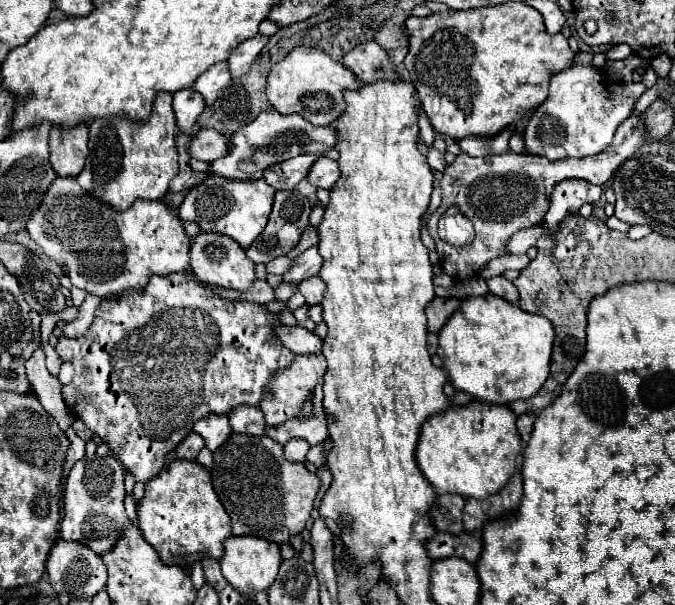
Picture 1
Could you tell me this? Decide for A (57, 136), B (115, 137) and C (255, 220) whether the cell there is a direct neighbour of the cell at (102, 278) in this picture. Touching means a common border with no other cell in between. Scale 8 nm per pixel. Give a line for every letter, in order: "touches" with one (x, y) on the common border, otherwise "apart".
A: touches (65, 176)
B: touches (131, 205)
C: touches (179, 216)

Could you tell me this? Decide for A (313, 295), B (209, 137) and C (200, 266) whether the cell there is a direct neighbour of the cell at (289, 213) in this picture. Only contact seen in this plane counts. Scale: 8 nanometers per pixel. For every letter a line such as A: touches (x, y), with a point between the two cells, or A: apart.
A: apart
B: apart
C: touches (249, 257)

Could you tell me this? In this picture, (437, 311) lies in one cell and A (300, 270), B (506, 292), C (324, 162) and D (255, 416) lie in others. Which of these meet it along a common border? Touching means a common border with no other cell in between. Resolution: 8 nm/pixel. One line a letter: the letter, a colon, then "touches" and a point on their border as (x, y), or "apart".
A: apart
B: apart
C: apart
D: apart

